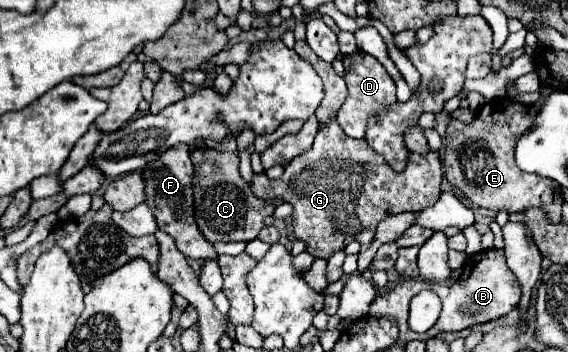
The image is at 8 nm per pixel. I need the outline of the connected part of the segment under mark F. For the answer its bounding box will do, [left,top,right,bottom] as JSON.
[141,144,217,266]

